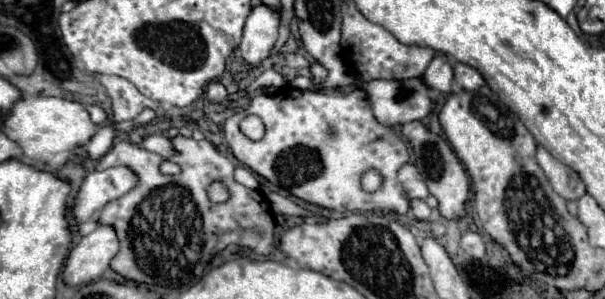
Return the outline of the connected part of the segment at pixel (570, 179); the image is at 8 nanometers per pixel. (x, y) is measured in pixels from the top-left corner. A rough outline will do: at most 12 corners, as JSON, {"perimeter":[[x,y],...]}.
{"perimeter":[[541,146],[537,162],[565,200],[585,194],[581,178]]}

